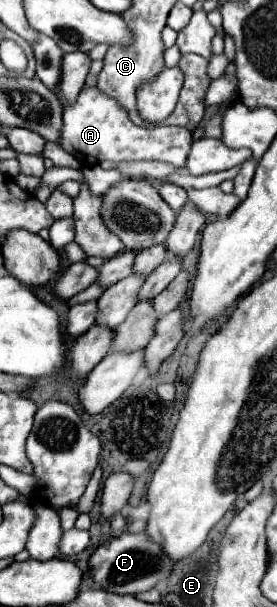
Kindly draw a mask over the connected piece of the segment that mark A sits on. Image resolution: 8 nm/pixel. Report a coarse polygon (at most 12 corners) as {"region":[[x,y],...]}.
{"region":[[97,86],[63,110],[61,146],[83,164],[185,166],[191,132],[149,130]]}

